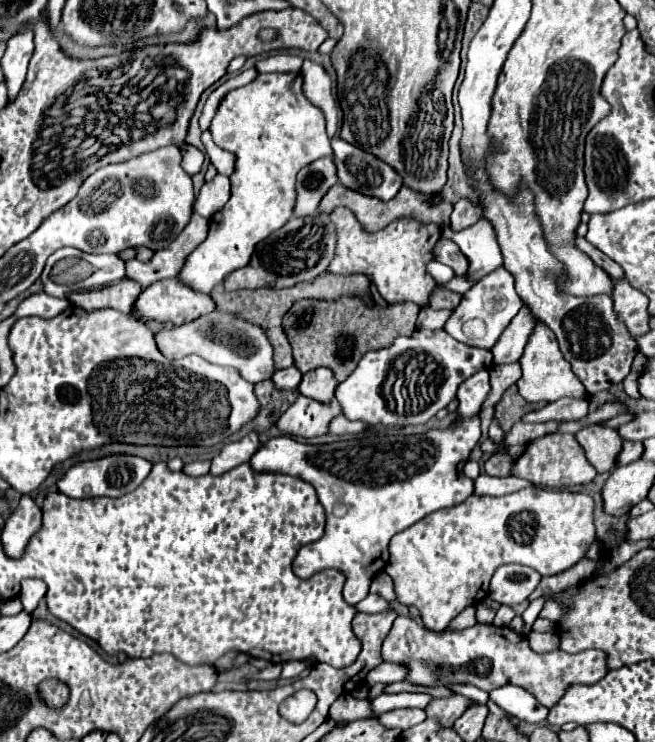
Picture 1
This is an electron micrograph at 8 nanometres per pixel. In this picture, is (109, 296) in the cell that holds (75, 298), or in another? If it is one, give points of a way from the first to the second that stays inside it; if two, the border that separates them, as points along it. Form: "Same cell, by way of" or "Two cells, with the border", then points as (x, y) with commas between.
Same cell, by way of (92, 304)

